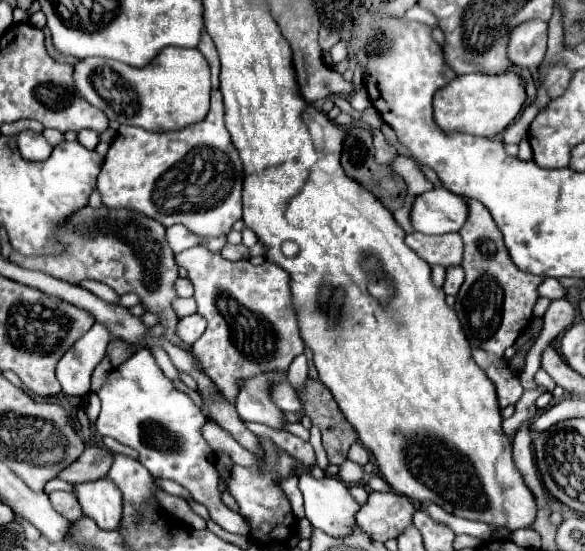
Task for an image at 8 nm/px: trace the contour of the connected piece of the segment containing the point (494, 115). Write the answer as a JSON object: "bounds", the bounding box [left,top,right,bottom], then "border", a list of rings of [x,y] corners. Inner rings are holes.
{"bounds":[433,72,525,138],"border":[[[503,72],[497,76],[465,74],[453,78],[433,96],[433,118],[445,134],[463,132],[493,138],[519,116],[525,100],[525,84],[515,72]]]}

